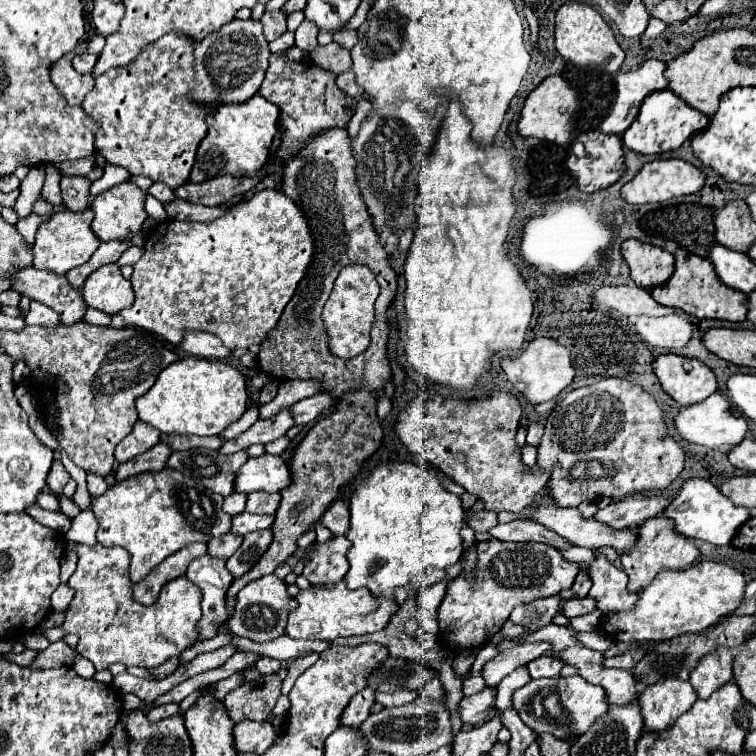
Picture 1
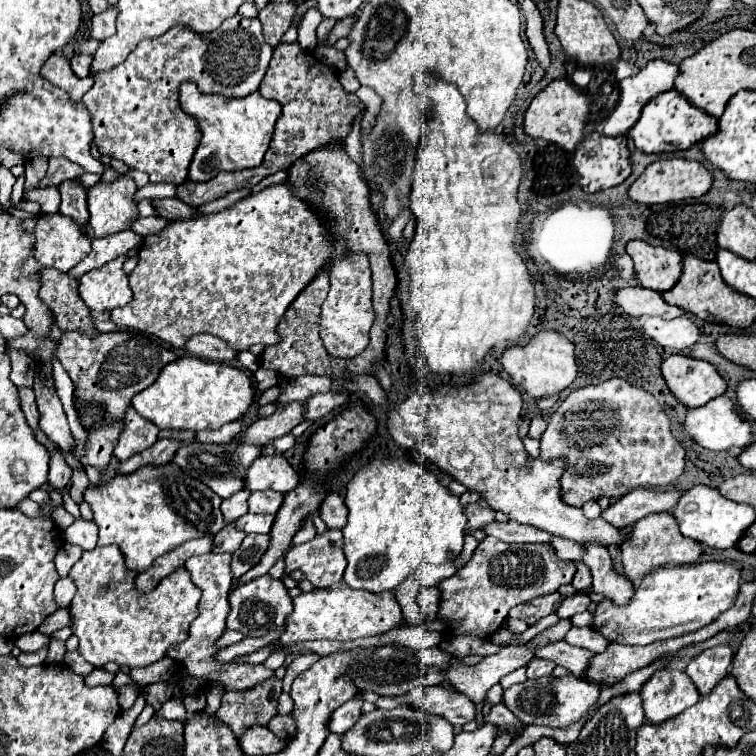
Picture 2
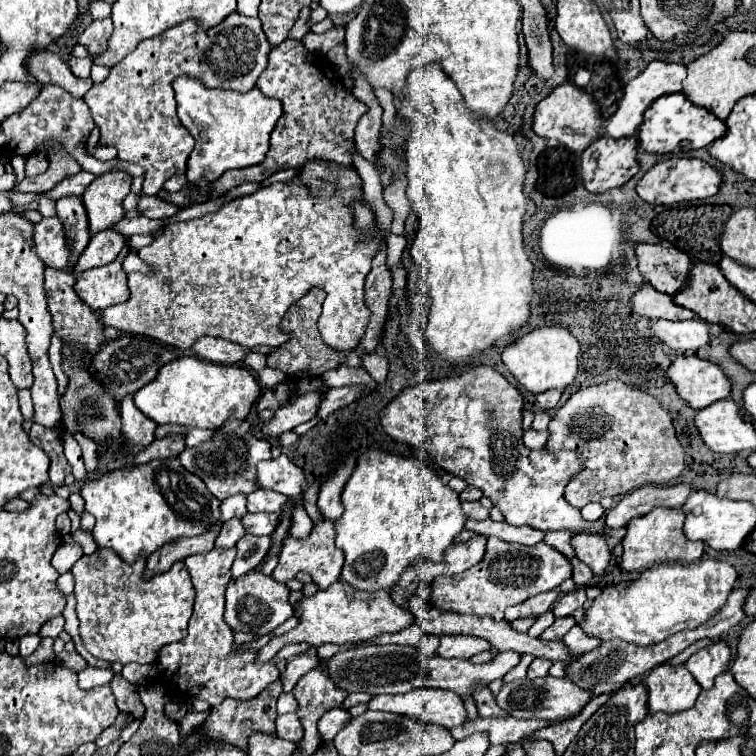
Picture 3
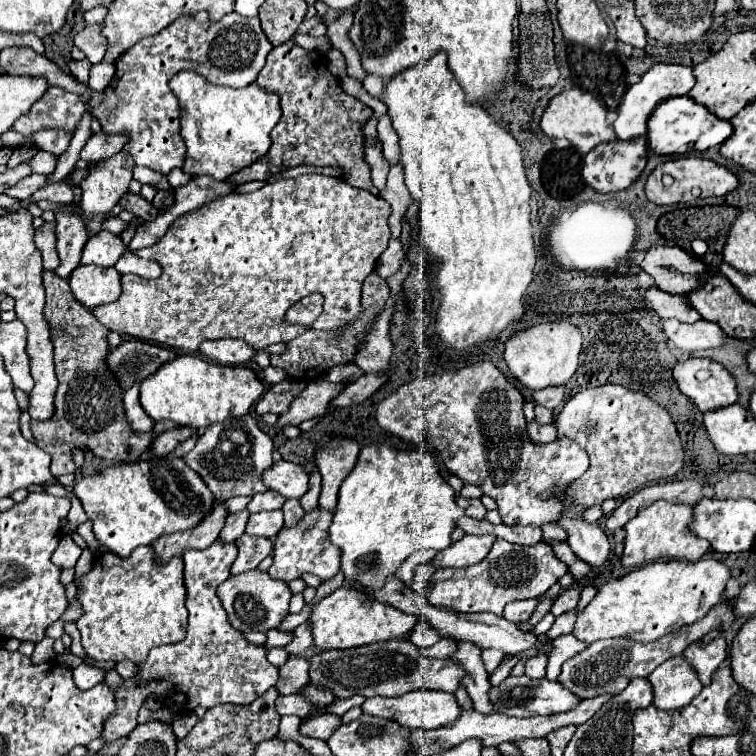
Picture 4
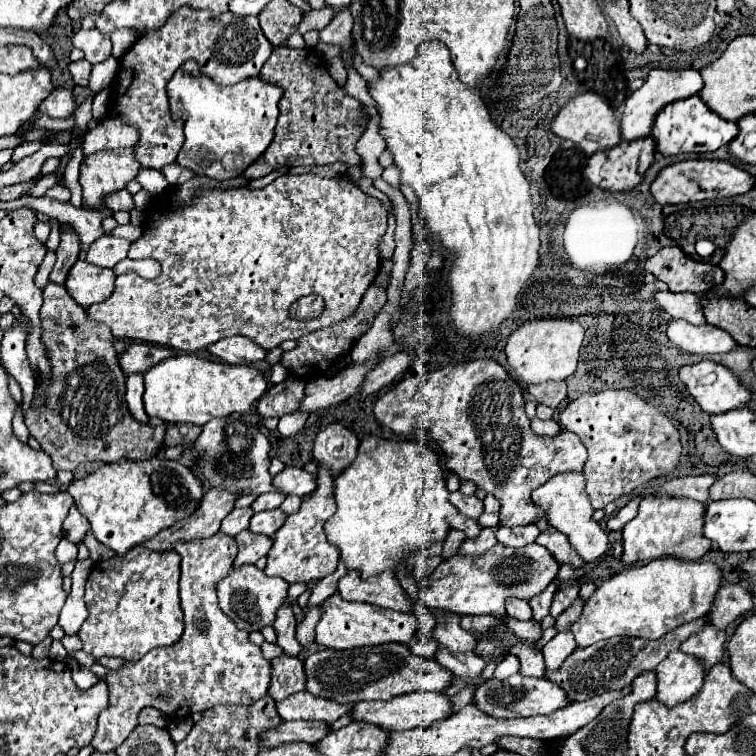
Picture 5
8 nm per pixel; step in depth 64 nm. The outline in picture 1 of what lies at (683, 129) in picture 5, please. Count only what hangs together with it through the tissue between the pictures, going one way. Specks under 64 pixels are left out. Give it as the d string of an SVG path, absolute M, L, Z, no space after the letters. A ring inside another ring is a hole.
M672 90L654 92L648 96L640 108L638 118L632 122L632 126L622 134L624 146L640 152L640 154L662 154L668 150L678 150L686 140L690 140L696 132L706 130L710 124L710 118L692 106L688 106L680 96L676 96Z

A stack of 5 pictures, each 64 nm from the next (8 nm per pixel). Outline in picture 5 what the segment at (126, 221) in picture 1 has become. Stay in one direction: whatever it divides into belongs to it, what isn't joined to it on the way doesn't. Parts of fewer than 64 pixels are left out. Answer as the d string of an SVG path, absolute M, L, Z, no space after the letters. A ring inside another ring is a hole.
M134 148L100 150L86 156L80 164L80 186L86 208L96 208L102 204L102 196L122 190L126 182L136 178L140 168Z

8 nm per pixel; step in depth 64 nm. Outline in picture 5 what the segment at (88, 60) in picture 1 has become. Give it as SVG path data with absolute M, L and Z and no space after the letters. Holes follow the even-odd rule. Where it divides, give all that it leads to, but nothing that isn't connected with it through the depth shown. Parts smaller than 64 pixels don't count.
M80 60L80 62L72 62L70 64L70 72L72 72L72 78L78 86L88 86L90 82L90 70L92 70L92 64L88 60Z

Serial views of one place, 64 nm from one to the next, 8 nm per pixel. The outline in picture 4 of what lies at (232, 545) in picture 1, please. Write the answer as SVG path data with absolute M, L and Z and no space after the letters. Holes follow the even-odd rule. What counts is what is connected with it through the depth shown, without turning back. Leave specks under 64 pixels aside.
M242 510L242 512L236 512L236 514L228 514L226 524L224 524L222 532L220 532L220 540L224 540L224 542L234 542L234 540L246 530L248 516L250 516L248 510Z

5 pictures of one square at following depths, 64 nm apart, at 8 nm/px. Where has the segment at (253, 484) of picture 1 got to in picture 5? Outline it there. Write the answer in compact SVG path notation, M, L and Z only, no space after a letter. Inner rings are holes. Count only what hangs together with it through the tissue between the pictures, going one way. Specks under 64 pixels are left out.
M284 468L278 476L274 476L274 484L282 488L284 494L296 494L300 498L316 490L316 478L302 468Z

